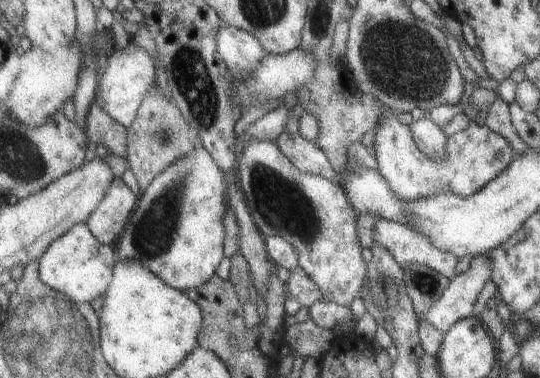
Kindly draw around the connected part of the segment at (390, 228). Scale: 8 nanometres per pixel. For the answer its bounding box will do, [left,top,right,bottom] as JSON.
[372,218,456,280]

